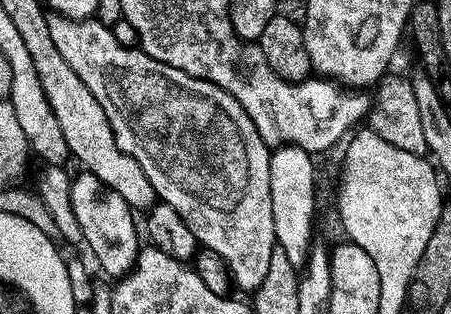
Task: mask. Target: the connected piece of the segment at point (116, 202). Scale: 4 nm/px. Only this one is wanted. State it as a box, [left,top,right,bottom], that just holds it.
[71,170,139,278]

